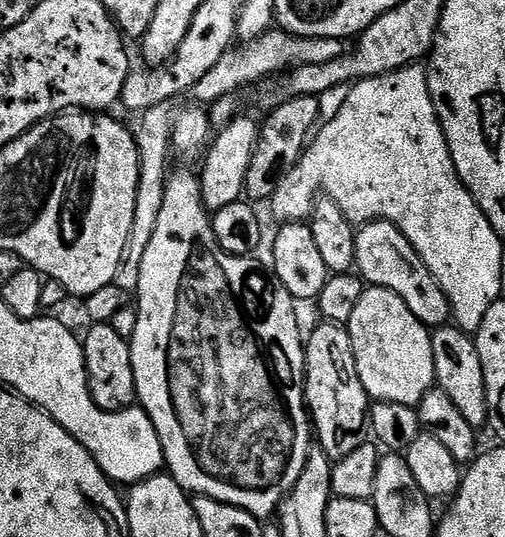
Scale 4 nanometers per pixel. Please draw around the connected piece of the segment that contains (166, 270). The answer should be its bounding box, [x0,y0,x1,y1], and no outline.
[129,170,311,520]

